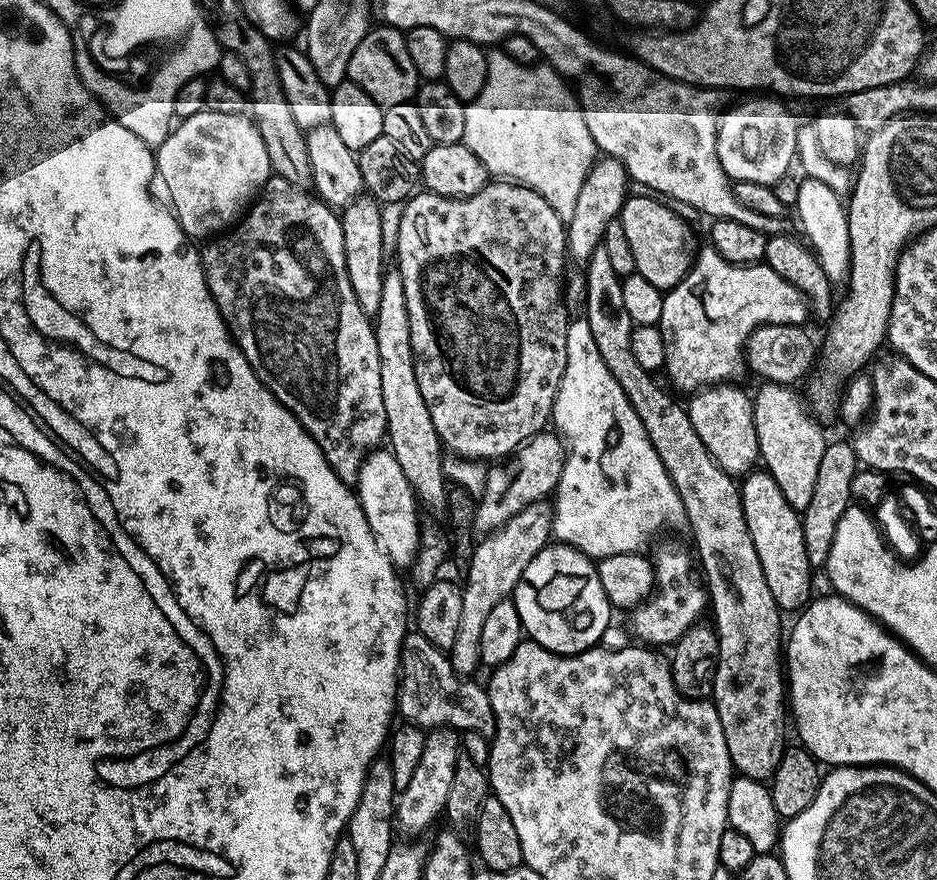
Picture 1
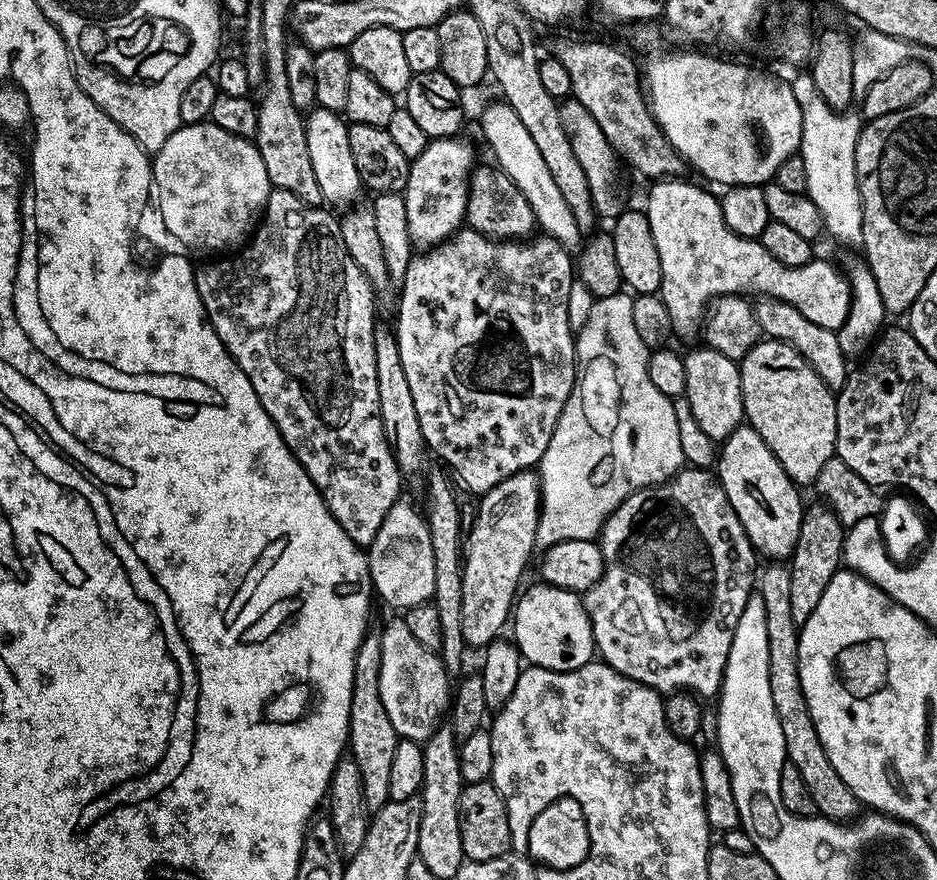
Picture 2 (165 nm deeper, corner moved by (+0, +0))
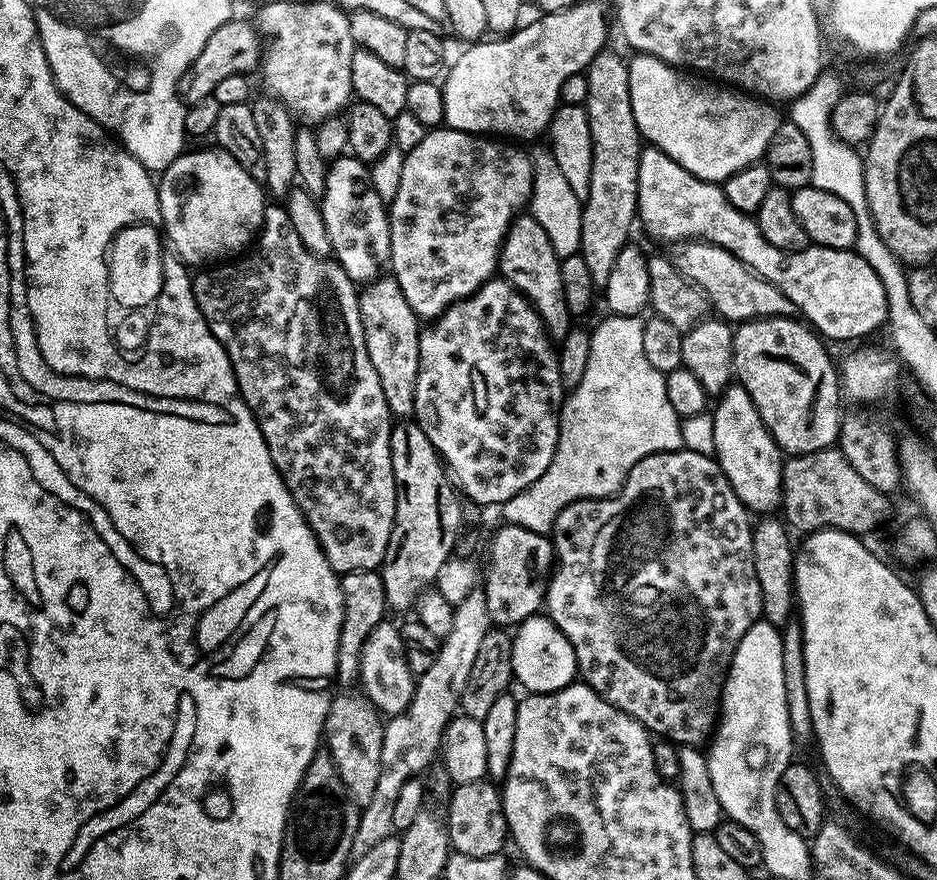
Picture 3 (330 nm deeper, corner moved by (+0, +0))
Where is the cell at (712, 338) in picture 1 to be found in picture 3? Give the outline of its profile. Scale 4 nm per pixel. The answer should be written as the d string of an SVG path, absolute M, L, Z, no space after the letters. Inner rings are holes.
M648 146L641 151L636 206L639 223L644 223L645 230L656 240L705 240L730 250L730 254L746 262L746 266L766 278L766 282L774 282L774 286L794 302L797 313L829 341L860 342L875 328L885 327L888 319L886 290L882 290L878 274L870 270L855 250L809 246L801 252L787 252L770 246L770 242L762 238L762 230L758 230L755 219L730 206L719 183L700 180L658 147Z

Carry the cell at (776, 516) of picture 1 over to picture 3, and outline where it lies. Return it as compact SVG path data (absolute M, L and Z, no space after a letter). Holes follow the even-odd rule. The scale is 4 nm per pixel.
M733 382L728 385L728 389L720 393L715 404L716 413L712 416L713 450L711 451L714 453L716 463L720 465L722 474L726 474L734 494L744 503L749 513L775 513L784 499L782 474L785 457L776 444L776 439L762 422L758 406L754 406L754 398L746 394L740 383Z

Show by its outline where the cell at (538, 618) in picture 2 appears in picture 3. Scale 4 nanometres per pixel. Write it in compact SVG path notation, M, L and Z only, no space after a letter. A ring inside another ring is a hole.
M537 614L515 625L512 636L512 675L528 694L557 692L577 679L574 646L547 615Z

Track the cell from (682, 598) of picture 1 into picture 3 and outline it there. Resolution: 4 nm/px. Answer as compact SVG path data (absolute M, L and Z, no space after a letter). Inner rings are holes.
M681 450L678 452L655 452L646 458L642 458L630 470L630 474L624 479L624 485L620 488L617 495L606 496L599 500L579 500L570 506L566 506L558 514L554 525L554 556L558 561L558 567L555 569L554 575L548 581L548 595L546 597L546 615L548 619L553 620L558 626L558 630L562 630L562 634L566 634L566 638L570 642L570 646L574 646L574 654L576 655L576 671L579 679L583 683L591 684L592 689L600 695L604 696L614 706L618 706L626 714L630 714L635 718L643 728L648 729L649 733L655 734L660 738L667 738L669 741L675 742L680 746L700 746L713 735L714 729L718 723L720 714L720 698L724 691L724 677L728 675L728 667L732 665L732 659L736 653L738 642L742 642L742 634L746 634L746 630L750 630L750 626L761 619L760 611L760 587L758 586L758 574L754 574L754 554L752 553L752 530L753 521L750 519L750 513L744 507L744 503L734 494L734 490L730 486L730 482L726 478L726 474L722 474L720 465L716 463L711 455L703 456L700 452L688 452L689 450Z

